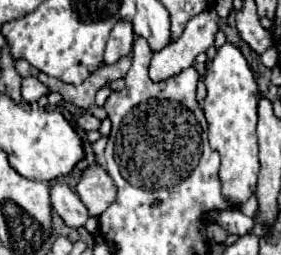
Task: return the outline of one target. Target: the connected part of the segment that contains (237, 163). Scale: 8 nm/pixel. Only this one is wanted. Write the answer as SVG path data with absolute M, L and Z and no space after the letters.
M226 43L218 49L206 71L206 89L208 97L204 99L204 115L208 121L208 137L210 145L220 153L220 181L222 193L232 201L234 207L248 201L254 195L256 179L258 179L258 143L256 143L256 123L258 123L258 85L254 79L248 61L240 53L238 47Z

